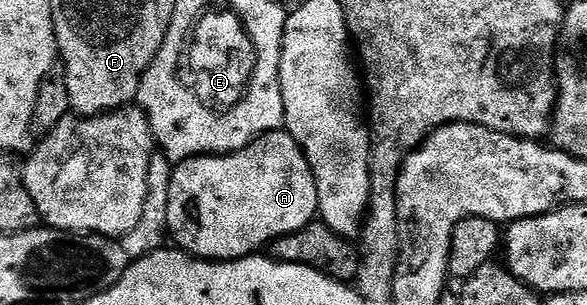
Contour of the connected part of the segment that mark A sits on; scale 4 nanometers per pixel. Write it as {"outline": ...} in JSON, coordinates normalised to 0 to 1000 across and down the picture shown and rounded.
{"outline":[[[487,426],[458,433],[441,443],[428,469],[417,475],[409,495],[387,505],[341,505],[329,521],[313,521],[293,557],[291,603],[288,607],[288,711],[284,715],[284,751],[293,787],[300,784],[303,807],[322,836],[336,849],[358,849],[361,856],[385,856],[388,849],[419,849],[433,836],[443,816],[453,813],[472,777],[499,764],[520,738],[526,738],[542,708],[543,662],[540,659],[540,607],[533,567],[526,554],[526,528],[520,502],[506,475],[497,443]]]}

